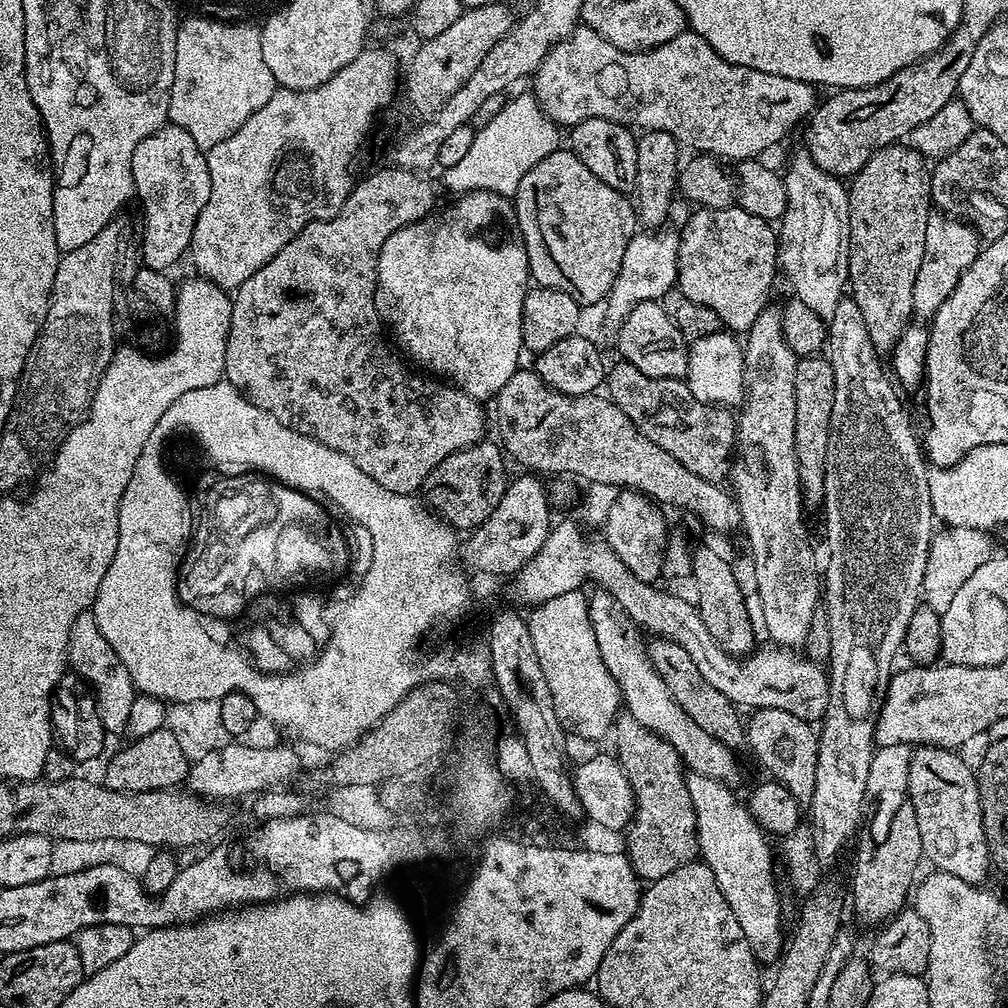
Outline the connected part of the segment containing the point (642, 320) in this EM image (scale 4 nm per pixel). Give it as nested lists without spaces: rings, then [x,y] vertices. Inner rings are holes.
[[[651,300],[642,302],[630,310],[628,317],[618,326],[620,337],[616,340],[616,348],[625,361],[642,370],[652,379],[684,380],[688,374],[689,341],[678,334],[678,326],[670,322],[670,314],[666,314],[663,303]]]

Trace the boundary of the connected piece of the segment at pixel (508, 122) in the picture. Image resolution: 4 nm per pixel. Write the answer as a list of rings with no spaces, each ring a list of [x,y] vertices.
[[[527,95],[516,96],[504,103],[498,115],[477,131],[470,151],[455,166],[443,169],[444,184],[453,188],[453,193],[485,188],[488,192],[515,197],[518,182],[526,178],[528,171],[561,147],[561,129],[543,112],[535,95]]]

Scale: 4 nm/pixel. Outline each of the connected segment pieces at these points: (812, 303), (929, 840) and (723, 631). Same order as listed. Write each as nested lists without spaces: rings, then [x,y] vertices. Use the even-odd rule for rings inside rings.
[[[806,150],[796,152],[788,160],[788,173],[783,173],[785,194],[788,199],[783,219],[778,224],[778,264],[782,276],[788,279],[795,299],[801,300],[820,318],[827,322],[834,318],[834,306],[845,299],[848,283],[848,251],[850,250],[850,202],[845,181],[831,176],[812,160]]]
[[[933,744],[913,747],[910,758],[908,800],[914,806],[914,814],[918,814],[918,835],[922,838],[923,859],[927,863],[929,860],[935,871],[954,874],[954,878],[962,878],[962,882],[980,886],[985,883],[984,879],[987,878],[988,872],[990,873],[992,859],[988,853],[976,773],[973,765],[968,765],[960,755],[959,751],[939,748]]]
[[[697,547],[693,554],[692,575],[697,579],[699,589],[698,611],[702,622],[706,622],[706,630],[710,630],[710,638],[714,638],[714,642],[718,642],[729,656],[748,656],[757,647],[756,632],[752,629],[752,616],[748,613],[744,592],[731,562],[712,548]]]

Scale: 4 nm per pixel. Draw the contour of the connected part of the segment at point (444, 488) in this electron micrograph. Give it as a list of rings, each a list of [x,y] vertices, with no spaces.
[[[485,438],[478,444],[463,448],[461,452],[450,454],[438,462],[438,466],[430,470],[424,480],[422,496],[427,507],[453,530],[479,528],[486,518],[490,518],[490,514],[494,514],[494,510],[498,510],[506,494],[510,483],[509,461],[503,447],[496,442],[491,444],[490,440]]]

